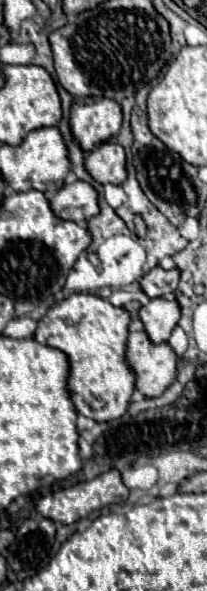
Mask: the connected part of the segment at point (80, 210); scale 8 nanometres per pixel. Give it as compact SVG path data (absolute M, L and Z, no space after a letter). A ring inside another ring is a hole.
M74 181L70 185L64 185L62 191L58 191L54 199L50 199L50 209L64 221L80 223L98 215L98 193L92 185Z

